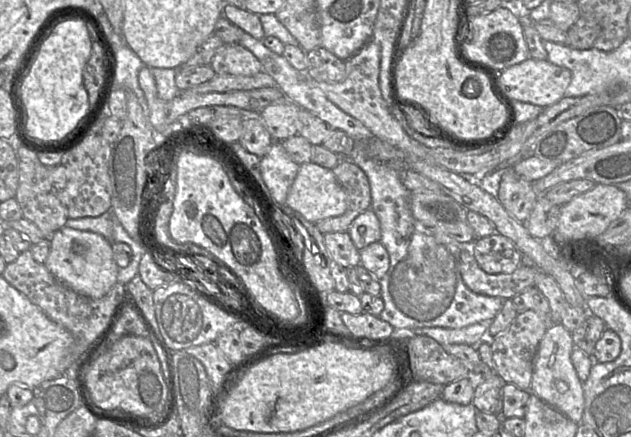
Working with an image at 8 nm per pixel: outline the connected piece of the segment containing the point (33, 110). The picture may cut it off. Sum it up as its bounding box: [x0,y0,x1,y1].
[20,19,107,142]

